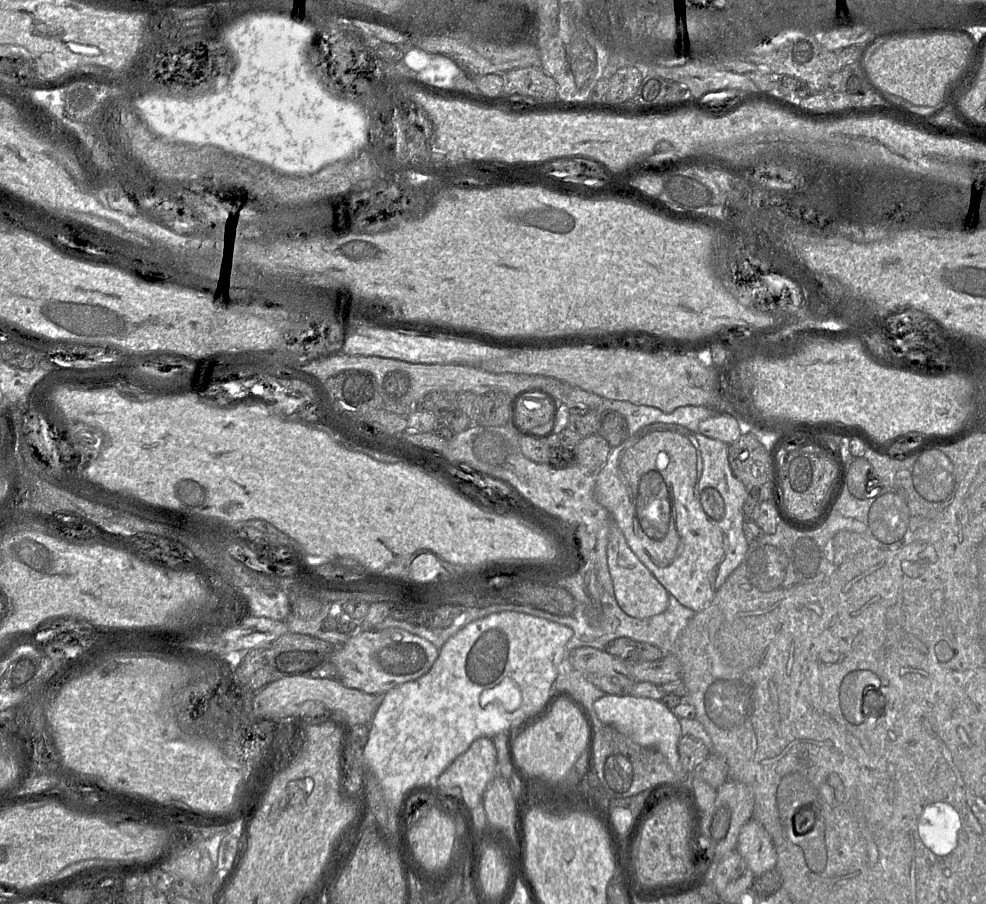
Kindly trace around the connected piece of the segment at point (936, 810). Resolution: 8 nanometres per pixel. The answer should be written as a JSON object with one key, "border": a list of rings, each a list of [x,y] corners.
{"border":[[[939,802],[925,806],[918,822],[923,844],[938,856],[948,855],[956,846],[960,820],[955,809]]]}

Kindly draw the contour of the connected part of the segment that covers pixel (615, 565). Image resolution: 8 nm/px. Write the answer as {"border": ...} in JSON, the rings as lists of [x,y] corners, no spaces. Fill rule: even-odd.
{"border":[[[611,516],[607,542],[607,563],[616,601],[627,615],[645,618],[662,613],[666,609],[669,592],[629,548],[624,535]]]}

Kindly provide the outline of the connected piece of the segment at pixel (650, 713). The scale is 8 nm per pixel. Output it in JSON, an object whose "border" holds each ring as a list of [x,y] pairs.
{"border":[[[605,694],[597,699],[593,706],[602,723],[615,727],[635,743],[662,753],[678,780],[691,779],[691,774],[686,773],[682,767],[678,752],[678,742],[682,737],[679,718],[660,700],[634,695]]]}

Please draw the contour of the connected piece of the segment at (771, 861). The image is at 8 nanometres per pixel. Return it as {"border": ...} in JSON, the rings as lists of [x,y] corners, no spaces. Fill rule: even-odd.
{"border":[[[754,818],[742,827],[735,849],[754,876],[762,875],[776,866],[777,852],[771,836]]]}

